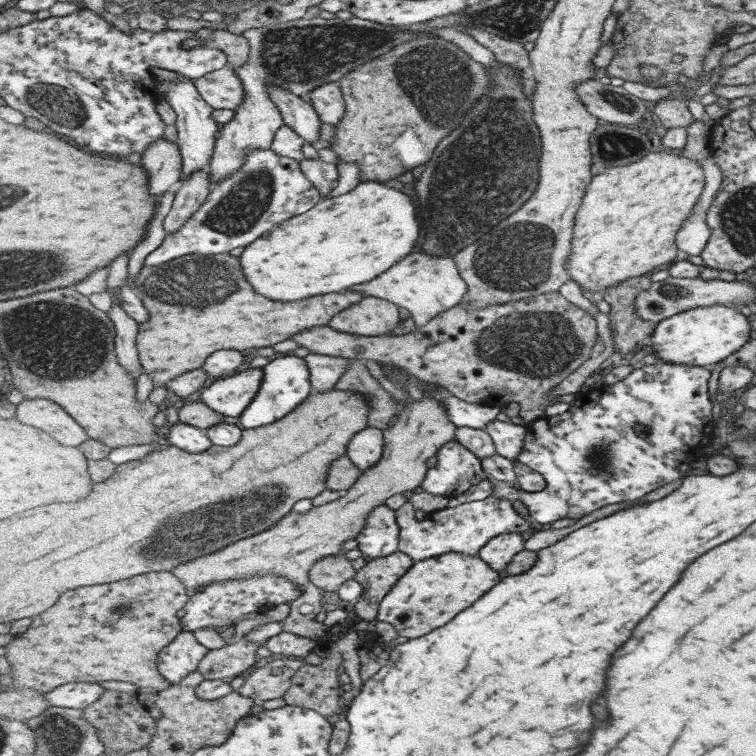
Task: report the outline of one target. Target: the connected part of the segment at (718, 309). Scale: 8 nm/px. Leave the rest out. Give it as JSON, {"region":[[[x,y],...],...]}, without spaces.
{"region":[[[725,305],[699,307],[661,320],[650,337],[649,345],[658,358],[667,363],[707,366],[715,364],[735,350],[739,350],[749,340],[751,326],[743,315],[743,310],[735,310]]]}

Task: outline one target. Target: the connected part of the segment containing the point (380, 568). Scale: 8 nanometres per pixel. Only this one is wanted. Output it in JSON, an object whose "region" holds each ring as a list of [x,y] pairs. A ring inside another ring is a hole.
{"region":[[[398,550],[388,557],[369,560],[356,574],[363,586],[363,594],[355,602],[355,613],[370,625],[378,618],[381,601],[393,590],[416,562]]]}

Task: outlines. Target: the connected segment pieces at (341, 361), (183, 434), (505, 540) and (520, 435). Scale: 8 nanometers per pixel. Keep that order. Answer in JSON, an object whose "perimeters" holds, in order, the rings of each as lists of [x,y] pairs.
{"perimeters":[[[[309,353],[304,359],[309,365],[312,390],[317,394],[335,389],[344,376],[345,368],[351,366],[351,359],[324,354]]],[[[183,421],[175,423],[165,434],[173,446],[191,453],[204,453],[214,445],[207,430]]],[[[519,532],[499,534],[480,550],[479,557],[485,559],[495,570],[506,571],[517,554],[525,550],[525,538]]],[[[496,420],[487,425],[486,432],[493,438],[499,455],[517,460],[525,445],[528,426]]]]}

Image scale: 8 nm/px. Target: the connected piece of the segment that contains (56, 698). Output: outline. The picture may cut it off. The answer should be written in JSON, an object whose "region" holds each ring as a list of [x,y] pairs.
{"region":[[[77,682],[45,693],[51,707],[83,709],[96,704],[107,690],[97,683]]]}

